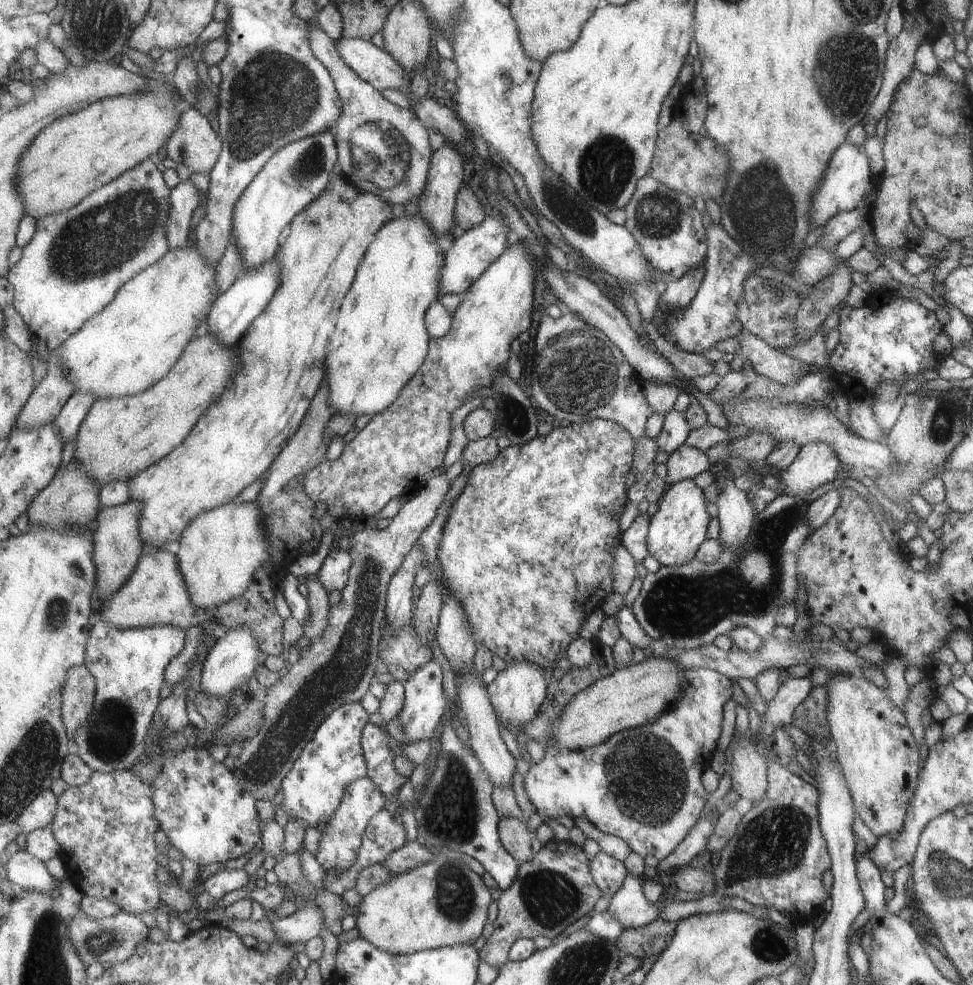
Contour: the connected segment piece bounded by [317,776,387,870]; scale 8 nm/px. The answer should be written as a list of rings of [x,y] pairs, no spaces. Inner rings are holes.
[[[361,778],[357,782],[353,782],[347,788],[347,794],[341,802],[341,806],[337,808],[337,814],[331,818],[331,822],[327,826],[323,826],[323,838],[321,838],[321,852],[317,854],[317,860],[323,864],[325,870],[329,868],[341,868],[347,870],[349,866],[353,866],[357,862],[357,852],[363,846],[363,838],[367,832],[367,826],[371,822],[371,818],[379,812],[383,812],[383,806],[387,804],[385,794],[379,790],[379,786],[375,784],[373,778]]]

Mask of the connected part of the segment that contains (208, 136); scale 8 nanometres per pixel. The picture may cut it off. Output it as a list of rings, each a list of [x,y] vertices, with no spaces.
[[[189,106],[167,142],[167,158],[185,164],[189,172],[211,174],[221,158],[223,138],[197,106]]]

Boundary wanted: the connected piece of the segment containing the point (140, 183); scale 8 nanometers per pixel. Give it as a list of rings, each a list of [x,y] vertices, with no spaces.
[[[147,158],[75,208],[37,222],[37,234],[7,276],[15,286],[13,306],[37,340],[45,340],[49,350],[59,350],[137,274],[171,252],[171,196],[173,190],[163,182],[159,160]]]

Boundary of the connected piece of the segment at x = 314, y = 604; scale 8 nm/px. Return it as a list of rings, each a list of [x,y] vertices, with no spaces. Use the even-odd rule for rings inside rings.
[[[319,574],[305,576],[307,588],[309,588],[309,604],[313,610],[313,618],[303,624],[305,636],[311,640],[317,640],[327,630],[329,618],[331,618],[331,604],[329,604],[329,588],[319,580]]]

